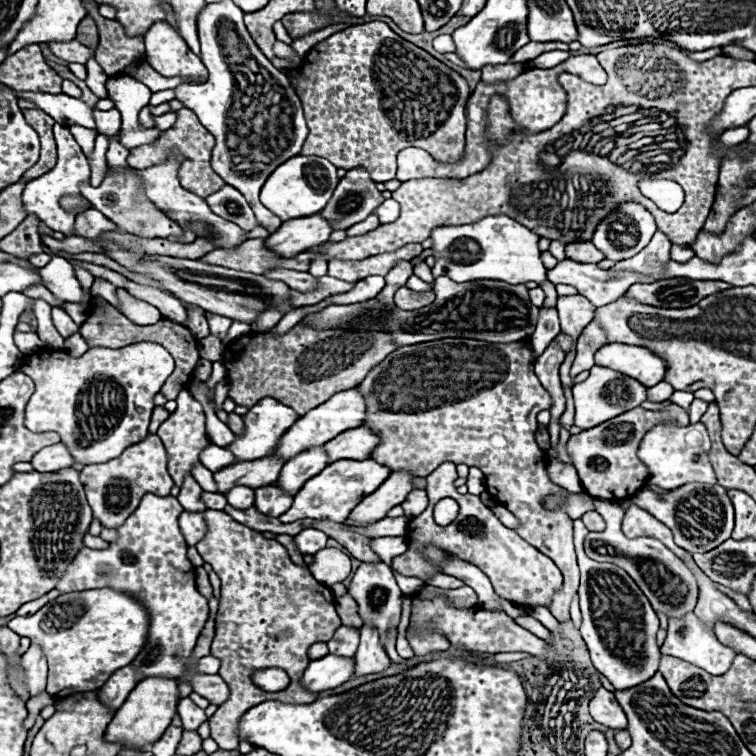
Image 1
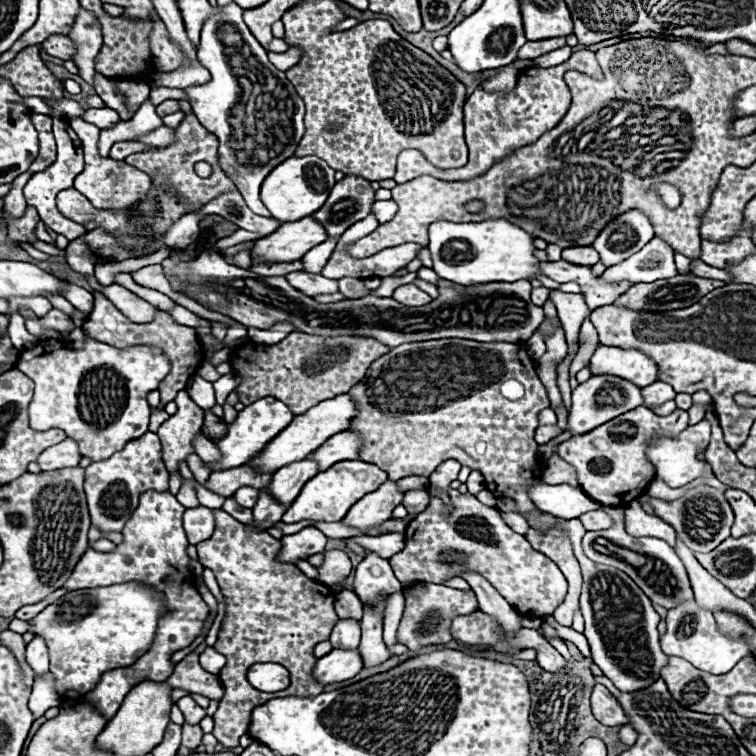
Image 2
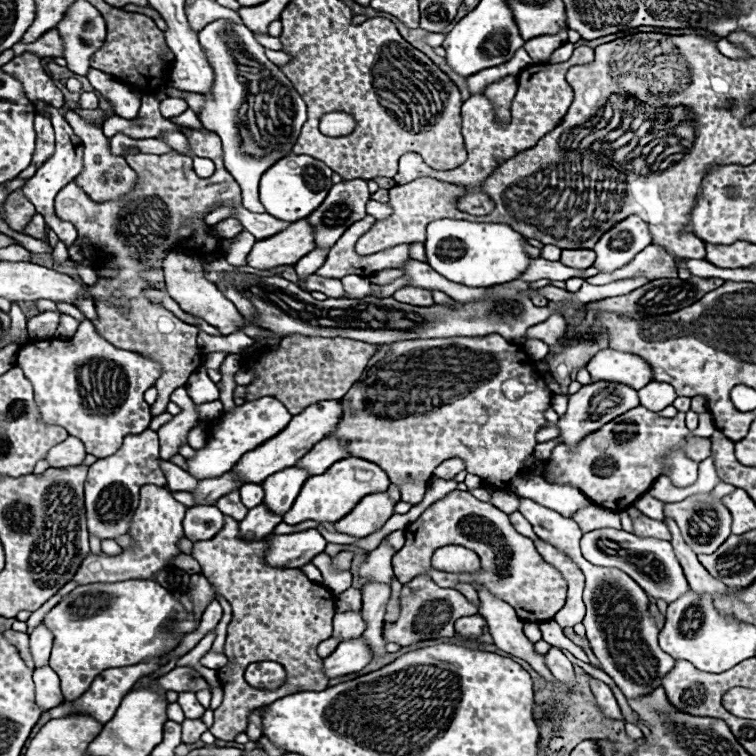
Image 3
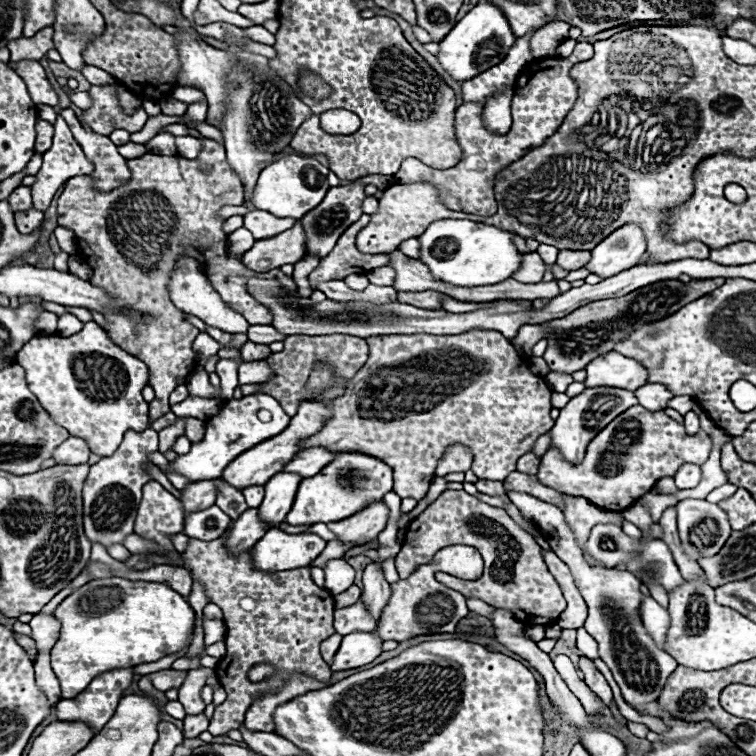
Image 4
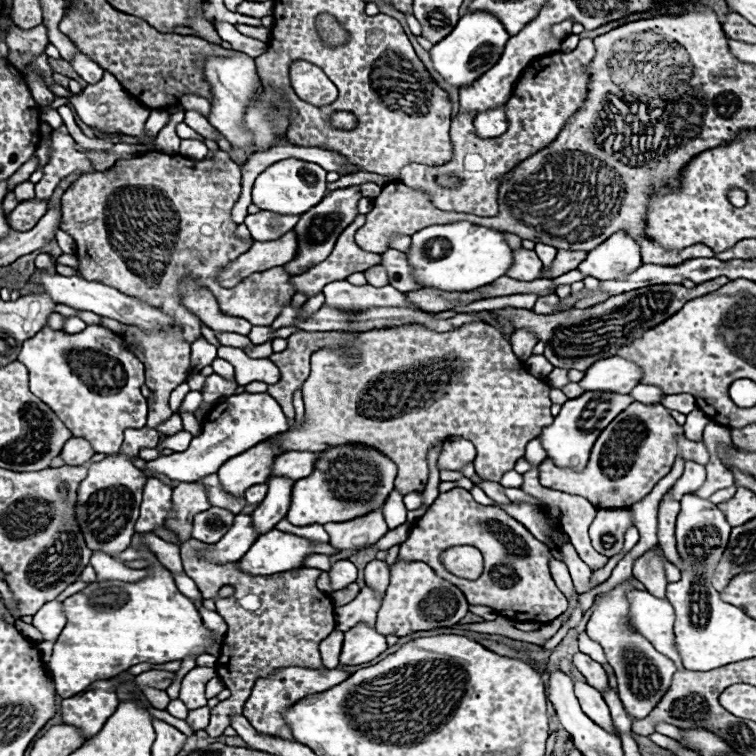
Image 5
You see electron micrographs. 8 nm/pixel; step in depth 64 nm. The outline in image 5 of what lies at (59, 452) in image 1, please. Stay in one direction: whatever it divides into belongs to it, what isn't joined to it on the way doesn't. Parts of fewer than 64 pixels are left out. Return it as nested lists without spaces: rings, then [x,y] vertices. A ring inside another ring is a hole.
[[[70,438],[66,442],[66,446],[60,452],[60,458],[66,464],[86,464],[96,452],[92,450],[90,442],[84,438]]]

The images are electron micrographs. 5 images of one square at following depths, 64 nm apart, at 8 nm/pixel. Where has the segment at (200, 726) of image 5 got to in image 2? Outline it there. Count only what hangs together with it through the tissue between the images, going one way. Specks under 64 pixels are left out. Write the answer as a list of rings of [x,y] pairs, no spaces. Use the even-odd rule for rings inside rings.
[[[184,724],[182,726],[182,746],[188,748],[188,750],[196,750],[200,746],[200,740],[202,740],[202,730],[200,726],[190,726],[190,724]]]

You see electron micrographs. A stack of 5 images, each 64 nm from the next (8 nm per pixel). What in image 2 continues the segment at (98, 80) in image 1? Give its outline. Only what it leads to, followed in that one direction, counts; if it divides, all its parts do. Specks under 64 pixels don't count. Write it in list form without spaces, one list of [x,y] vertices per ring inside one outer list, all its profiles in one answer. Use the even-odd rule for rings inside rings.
[[[82,8],[68,36],[78,46],[78,54],[76,54],[74,62],[80,70],[80,76],[90,86],[94,86],[94,74],[98,74],[96,66],[94,66],[94,58],[96,58],[98,50],[102,48],[102,32],[100,32],[100,24],[98,24],[96,16]]]

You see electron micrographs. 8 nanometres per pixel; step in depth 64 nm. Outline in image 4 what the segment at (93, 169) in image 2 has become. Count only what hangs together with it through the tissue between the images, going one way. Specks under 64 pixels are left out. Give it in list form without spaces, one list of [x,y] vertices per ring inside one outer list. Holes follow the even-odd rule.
[[[72,108],[62,110],[62,118],[68,122],[74,138],[94,166],[94,172],[90,174],[90,178],[94,178],[94,188],[108,192],[124,186],[130,180],[130,168],[126,166],[126,160],[118,154],[112,140],[98,132],[86,130]]]

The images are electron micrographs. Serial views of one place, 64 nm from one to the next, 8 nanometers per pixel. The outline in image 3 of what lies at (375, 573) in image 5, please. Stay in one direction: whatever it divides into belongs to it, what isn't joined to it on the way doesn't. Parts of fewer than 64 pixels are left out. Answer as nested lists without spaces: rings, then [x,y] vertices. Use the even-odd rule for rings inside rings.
[[[368,584],[362,592],[362,618],[366,622],[366,630],[362,634],[364,642],[370,642],[370,650],[374,650],[374,658],[380,658],[386,654],[384,638],[382,638],[382,622],[384,622],[384,610],[386,602],[390,598],[390,588],[380,584]]]

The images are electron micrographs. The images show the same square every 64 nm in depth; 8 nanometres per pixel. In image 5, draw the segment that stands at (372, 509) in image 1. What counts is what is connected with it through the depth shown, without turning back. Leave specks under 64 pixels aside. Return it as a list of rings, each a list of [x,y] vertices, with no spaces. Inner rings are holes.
[[[372,510],[372,514],[364,514],[350,522],[328,522],[324,528],[330,534],[330,546],[338,550],[366,548],[388,532],[382,510]]]

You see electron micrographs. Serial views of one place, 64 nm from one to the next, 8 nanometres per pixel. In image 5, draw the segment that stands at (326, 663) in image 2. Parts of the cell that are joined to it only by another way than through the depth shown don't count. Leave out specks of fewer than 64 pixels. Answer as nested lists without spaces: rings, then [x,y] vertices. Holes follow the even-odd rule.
[[[356,624],[348,632],[344,632],[344,644],[340,654],[340,666],[358,666],[374,660],[386,650],[386,638],[376,632],[376,628],[368,628],[366,624]]]

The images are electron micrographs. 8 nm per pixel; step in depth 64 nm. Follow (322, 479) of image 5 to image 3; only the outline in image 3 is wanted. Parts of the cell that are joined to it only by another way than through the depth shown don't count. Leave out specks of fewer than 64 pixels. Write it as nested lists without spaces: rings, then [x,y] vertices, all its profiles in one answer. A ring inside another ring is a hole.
[[[350,456],[344,458],[340,462],[334,462],[334,466],[330,466],[330,470],[326,470],[324,474],[320,474],[318,478],[308,478],[298,494],[298,498],[294,500],[292,508],[286,512],[284,522],[286,524],[300,524],[306,520],[318,520],[318,522],[338,522],[342,520],[346,514],[350,514],[350,510],[368,494],[374,492],[384,492],[390,486],[390,480],[386,476],[386,472],[368,460]]]

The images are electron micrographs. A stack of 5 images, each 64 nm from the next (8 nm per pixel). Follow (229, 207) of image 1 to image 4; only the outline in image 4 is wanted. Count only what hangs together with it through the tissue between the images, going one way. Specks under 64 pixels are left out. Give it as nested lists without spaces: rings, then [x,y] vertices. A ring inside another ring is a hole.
[[[264,210],[248,212],[244,214],[244,228],[248,228],[256,240],[278,236],[280,232],[294,226],[294,218],[274,218],[272,214],[266,214]]]

